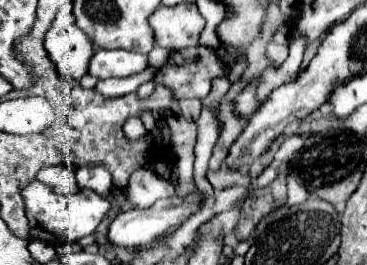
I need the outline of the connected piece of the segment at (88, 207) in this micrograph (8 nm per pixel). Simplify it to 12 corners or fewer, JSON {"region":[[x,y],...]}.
{"region":[[48,185],[22,187],[30,235],[78,241],[110,203],[94,191],[66,197]]}

